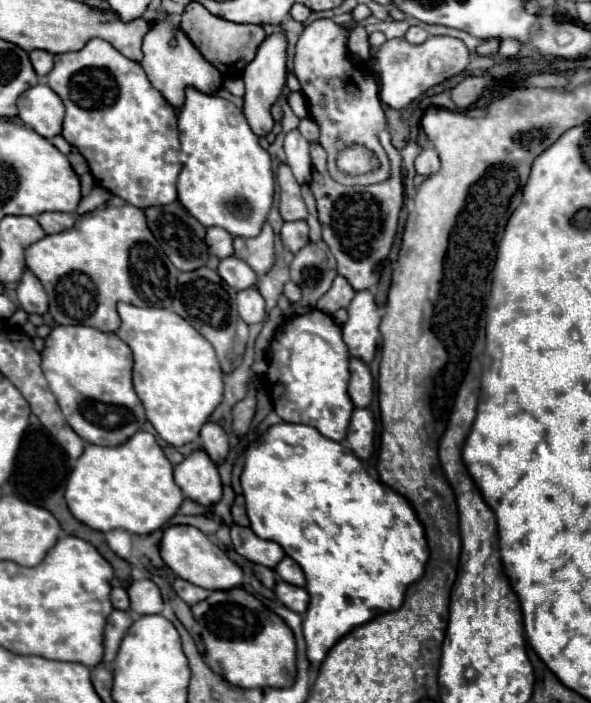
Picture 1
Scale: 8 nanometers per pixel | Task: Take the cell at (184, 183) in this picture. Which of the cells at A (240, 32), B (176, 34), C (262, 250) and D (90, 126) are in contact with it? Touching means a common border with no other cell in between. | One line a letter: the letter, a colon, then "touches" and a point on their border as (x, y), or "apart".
A: apart
B: touches (195, 89)
C: touches (251, 236)
D: touches (183, 151)

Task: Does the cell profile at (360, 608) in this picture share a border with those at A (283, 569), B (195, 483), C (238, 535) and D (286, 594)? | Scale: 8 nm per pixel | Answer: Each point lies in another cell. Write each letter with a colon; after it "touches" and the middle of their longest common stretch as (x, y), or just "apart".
A: touches (300, 566)
B: apart
C: touches (268, 539)
D: touches (308, 599)

